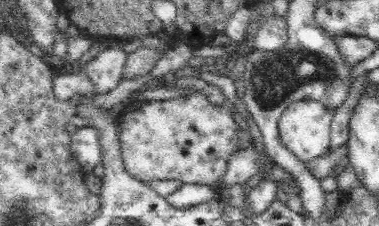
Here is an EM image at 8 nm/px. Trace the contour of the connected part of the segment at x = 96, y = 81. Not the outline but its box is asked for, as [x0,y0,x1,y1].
[81,47,126,94]

